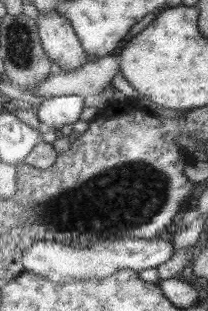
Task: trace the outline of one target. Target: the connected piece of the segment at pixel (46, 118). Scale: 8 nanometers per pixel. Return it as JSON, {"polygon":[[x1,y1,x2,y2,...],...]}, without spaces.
{"polygon":[[81,96,49,97,41,101,36,115,43,129,54,129,57,132,59,127,75,123,83,106,84,98]]}

